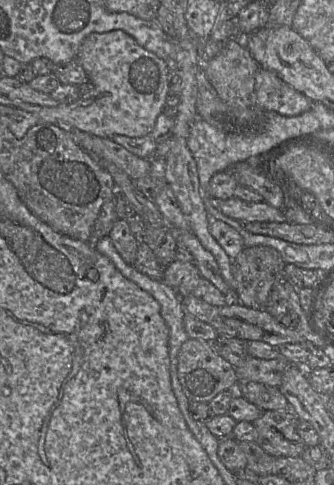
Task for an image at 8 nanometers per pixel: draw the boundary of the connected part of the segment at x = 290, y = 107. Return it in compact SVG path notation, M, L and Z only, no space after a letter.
M259 67L255 78L256 107L284 116L300 115L311 109L313 101L281 79L274 71Z

